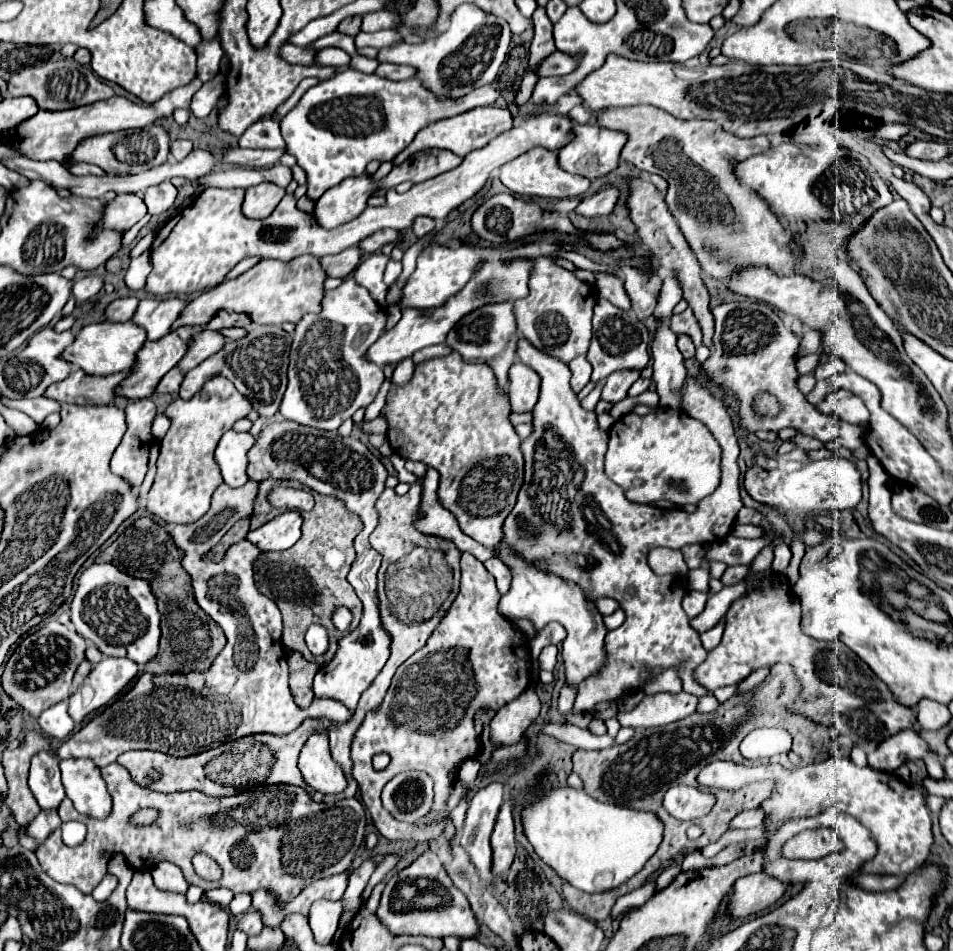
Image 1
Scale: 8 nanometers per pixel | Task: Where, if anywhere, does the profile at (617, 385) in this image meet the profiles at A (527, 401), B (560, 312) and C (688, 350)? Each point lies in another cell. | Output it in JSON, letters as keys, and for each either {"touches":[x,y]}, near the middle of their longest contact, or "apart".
{"A":"apart","B":"apart","C":"apart"}

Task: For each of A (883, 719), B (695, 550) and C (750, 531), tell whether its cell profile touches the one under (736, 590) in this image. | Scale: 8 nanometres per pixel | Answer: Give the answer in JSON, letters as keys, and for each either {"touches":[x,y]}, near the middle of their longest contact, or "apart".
{"A":{"touches":[734,600]},"B":"apart","C":"apart"}

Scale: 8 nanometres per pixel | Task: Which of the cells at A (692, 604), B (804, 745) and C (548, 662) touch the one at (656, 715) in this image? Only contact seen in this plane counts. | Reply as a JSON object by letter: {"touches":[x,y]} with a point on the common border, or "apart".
{"A":"apart","B":{"touches":[665,724]},"C":"apart"}

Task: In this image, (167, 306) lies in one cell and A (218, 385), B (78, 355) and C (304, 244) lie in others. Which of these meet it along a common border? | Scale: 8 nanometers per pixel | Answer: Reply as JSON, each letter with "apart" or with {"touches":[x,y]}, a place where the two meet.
{"A":"apart","B":{"touches":[143,327]},"C":{"touches":[161,297]}}

